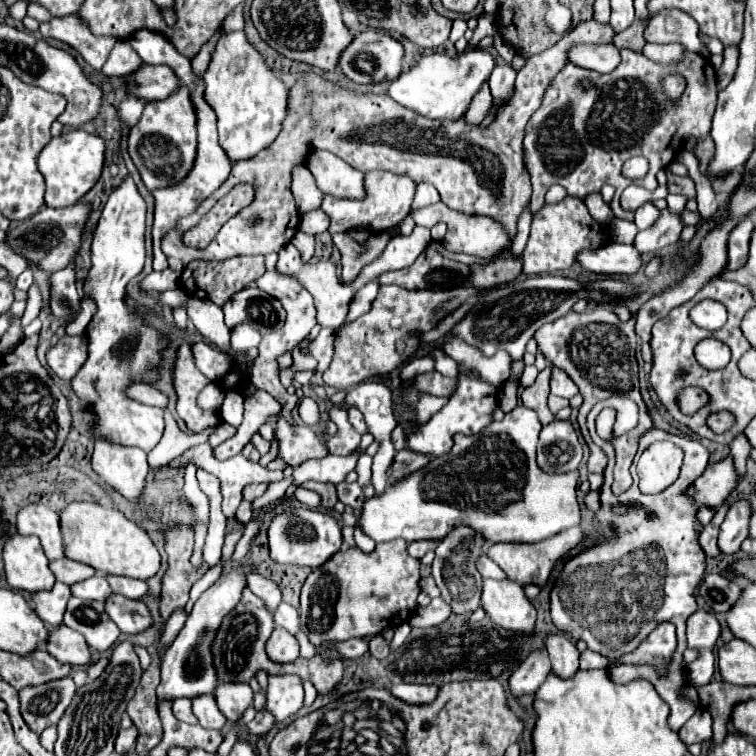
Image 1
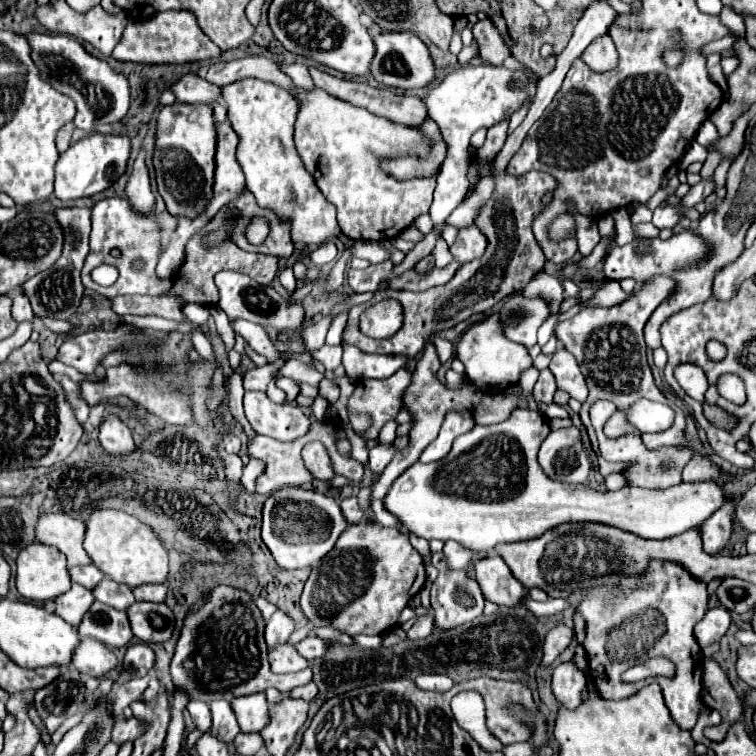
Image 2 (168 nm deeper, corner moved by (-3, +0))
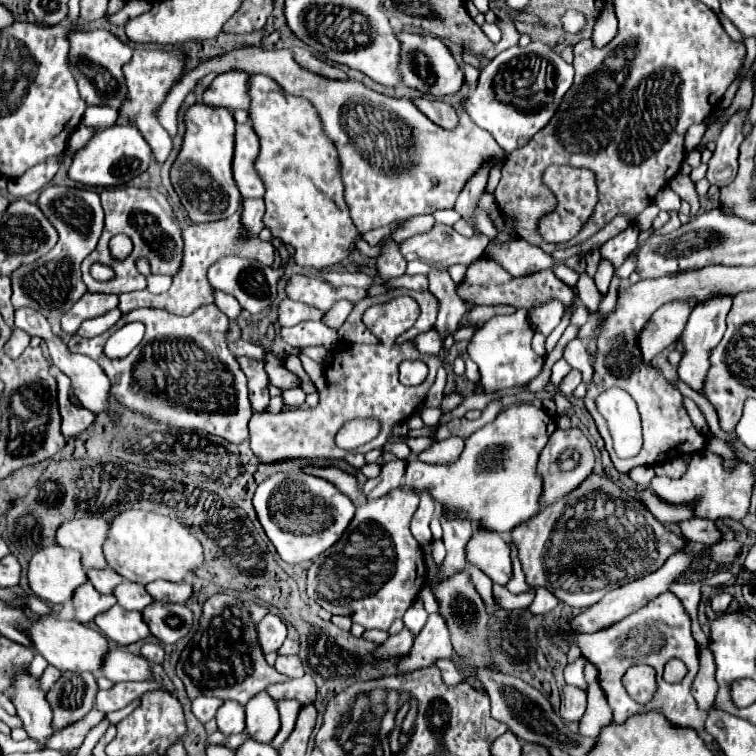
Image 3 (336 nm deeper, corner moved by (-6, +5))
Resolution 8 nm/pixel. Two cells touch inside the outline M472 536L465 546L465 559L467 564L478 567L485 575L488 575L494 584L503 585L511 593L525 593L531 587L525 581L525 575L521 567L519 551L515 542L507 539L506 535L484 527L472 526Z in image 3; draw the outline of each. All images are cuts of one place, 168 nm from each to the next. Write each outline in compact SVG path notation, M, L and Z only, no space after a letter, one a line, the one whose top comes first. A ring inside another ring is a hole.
M472 526L472 530L465 546L467 564L478 567L494 584L505 586L512 575L511 550L506 535L478 526Z
M507 539L507 542L511 550L512 575L505 587L507 587L508 591L511 591L511 593L525 593L525 591L528 591L531 587L529 587L528 583L525 581L525 575L519 558L519 551L517 551L515 542L512 542L510 539Z

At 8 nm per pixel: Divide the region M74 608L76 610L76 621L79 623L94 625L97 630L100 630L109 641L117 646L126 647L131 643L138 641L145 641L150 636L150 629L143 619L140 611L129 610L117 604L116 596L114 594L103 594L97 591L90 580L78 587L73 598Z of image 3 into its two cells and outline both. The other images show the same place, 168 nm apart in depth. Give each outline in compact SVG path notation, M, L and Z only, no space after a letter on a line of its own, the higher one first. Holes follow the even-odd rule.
M90 580L78 587L71 601L76 610L75 620L87 625L92 625L97 615L117 605L114 594L100 593L93 587Z
M118 604L97 615L92 625L109 641L121 647L145 641L151 636L150 629L140 611L125 609Z

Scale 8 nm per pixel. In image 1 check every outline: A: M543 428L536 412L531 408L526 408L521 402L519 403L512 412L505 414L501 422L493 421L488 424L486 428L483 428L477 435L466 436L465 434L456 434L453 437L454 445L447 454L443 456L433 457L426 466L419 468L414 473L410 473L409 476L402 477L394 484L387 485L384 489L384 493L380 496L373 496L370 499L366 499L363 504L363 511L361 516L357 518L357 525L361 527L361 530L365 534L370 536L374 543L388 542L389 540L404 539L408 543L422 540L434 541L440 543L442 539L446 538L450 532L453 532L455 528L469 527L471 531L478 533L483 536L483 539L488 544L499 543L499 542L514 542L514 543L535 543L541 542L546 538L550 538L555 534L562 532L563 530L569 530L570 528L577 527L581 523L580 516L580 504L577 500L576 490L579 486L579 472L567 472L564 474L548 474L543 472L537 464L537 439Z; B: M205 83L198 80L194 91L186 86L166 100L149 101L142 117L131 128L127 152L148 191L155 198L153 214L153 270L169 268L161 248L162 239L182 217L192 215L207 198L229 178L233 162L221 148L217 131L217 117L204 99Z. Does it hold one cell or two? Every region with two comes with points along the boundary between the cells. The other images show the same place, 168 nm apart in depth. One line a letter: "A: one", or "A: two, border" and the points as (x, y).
A: one
B: two, border (191, 91), (190, 98), (196, 113), (196, 158), (188, 175), (181, 182), (152, 192)

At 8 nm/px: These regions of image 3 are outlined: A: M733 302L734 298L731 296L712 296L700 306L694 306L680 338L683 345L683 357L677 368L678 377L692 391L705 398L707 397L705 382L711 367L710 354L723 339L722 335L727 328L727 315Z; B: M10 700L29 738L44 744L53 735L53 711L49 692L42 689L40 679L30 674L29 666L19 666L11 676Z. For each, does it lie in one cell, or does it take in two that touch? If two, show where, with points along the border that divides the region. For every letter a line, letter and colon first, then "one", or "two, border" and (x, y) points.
A: one
B: one

